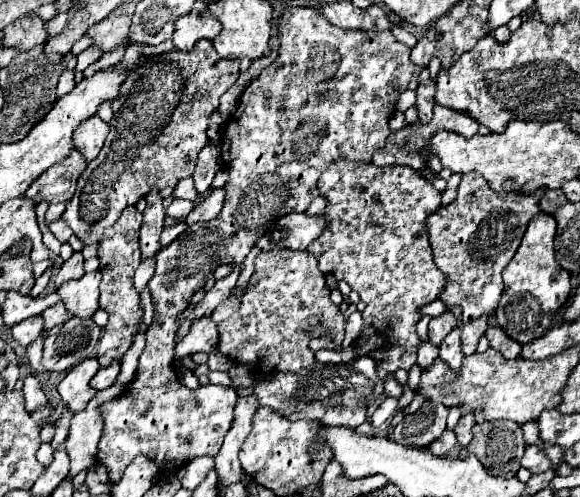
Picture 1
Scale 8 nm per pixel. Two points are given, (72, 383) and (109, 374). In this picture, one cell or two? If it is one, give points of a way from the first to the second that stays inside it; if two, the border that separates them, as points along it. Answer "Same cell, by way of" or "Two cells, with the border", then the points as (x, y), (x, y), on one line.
Two cells, with the border (98, 391), (97, 389), (94, 389), (90, 385), (90, 383), (100, 367)

